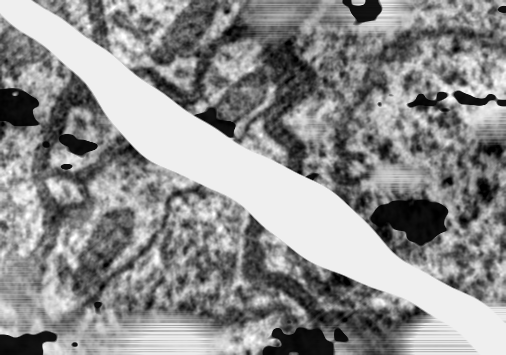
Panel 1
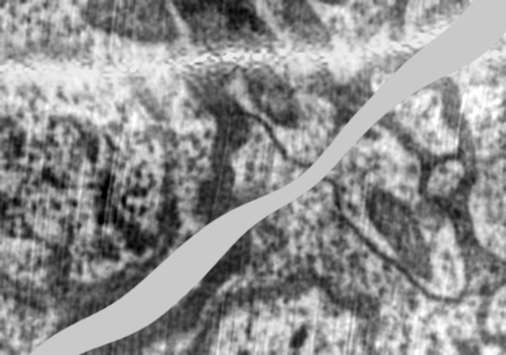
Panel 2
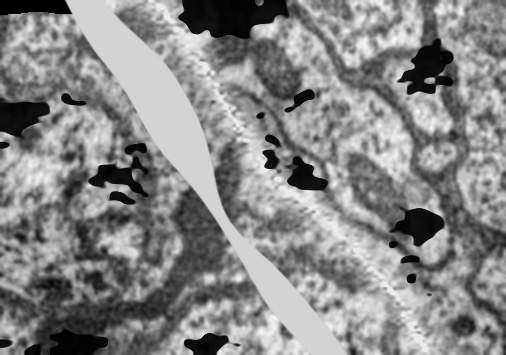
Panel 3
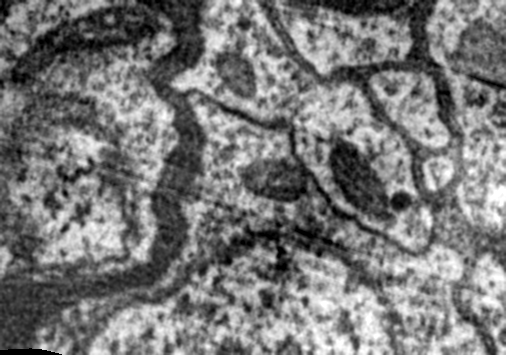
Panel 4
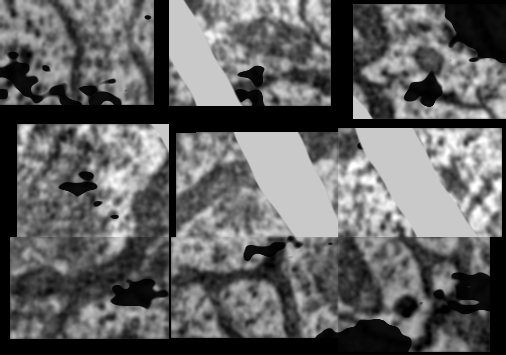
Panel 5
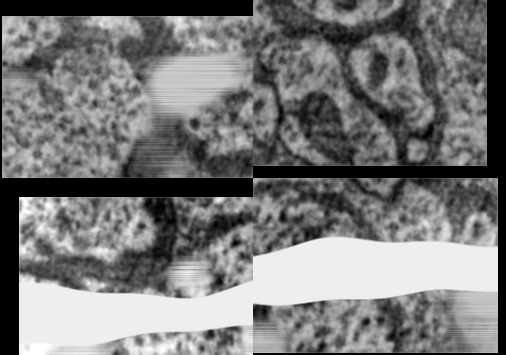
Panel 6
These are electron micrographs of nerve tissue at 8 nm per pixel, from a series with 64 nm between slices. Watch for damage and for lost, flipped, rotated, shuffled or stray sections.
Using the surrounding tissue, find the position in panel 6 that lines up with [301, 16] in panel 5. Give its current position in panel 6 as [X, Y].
[274, 132]

